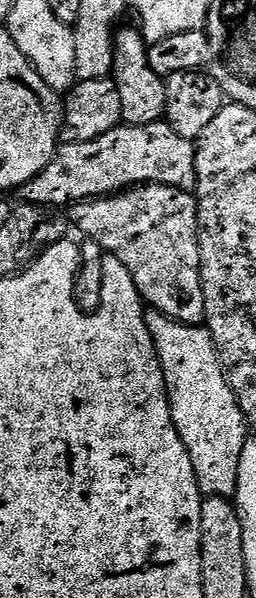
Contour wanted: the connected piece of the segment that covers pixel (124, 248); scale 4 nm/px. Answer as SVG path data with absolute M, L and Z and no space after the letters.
M149 182L145 186L132 186L131 189L123 191L121 194L111 194L107 198L91 198L88 202L77 202L70 207L69 218L72 223L79 225L79 230L87 238L92 238L101 249L110 257L121 260L121 264L125 264L125 268L129 272L129 276L133 276L133 284L137 288L137 292L143 298L144 303L150 309L157 310L164 314L167 318L171 318L174 322L184 322L187 326L200 325L205 319L205 292L201 284L201 272L199 265L201 264L201 252L199 251L199 209L195 203L194 193L186 190L178 190L176 186L162 186L156 182Z

